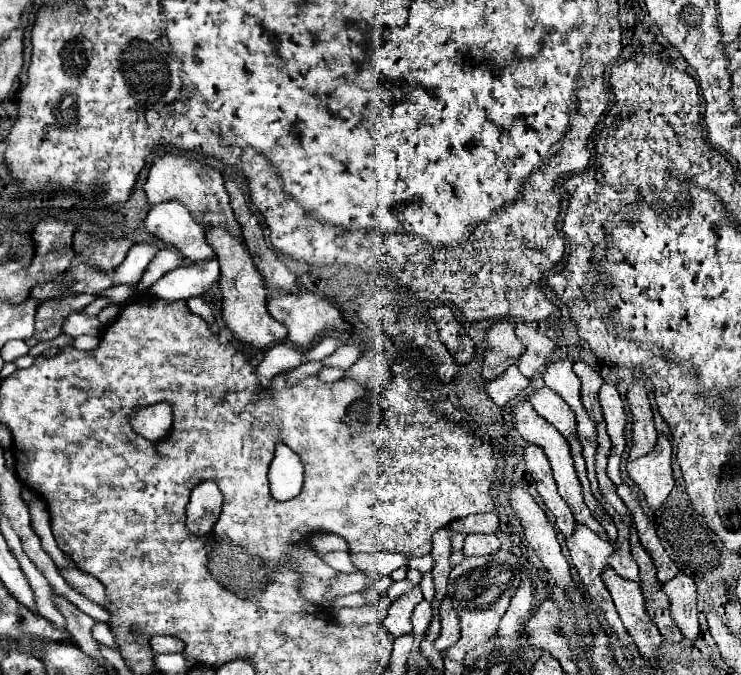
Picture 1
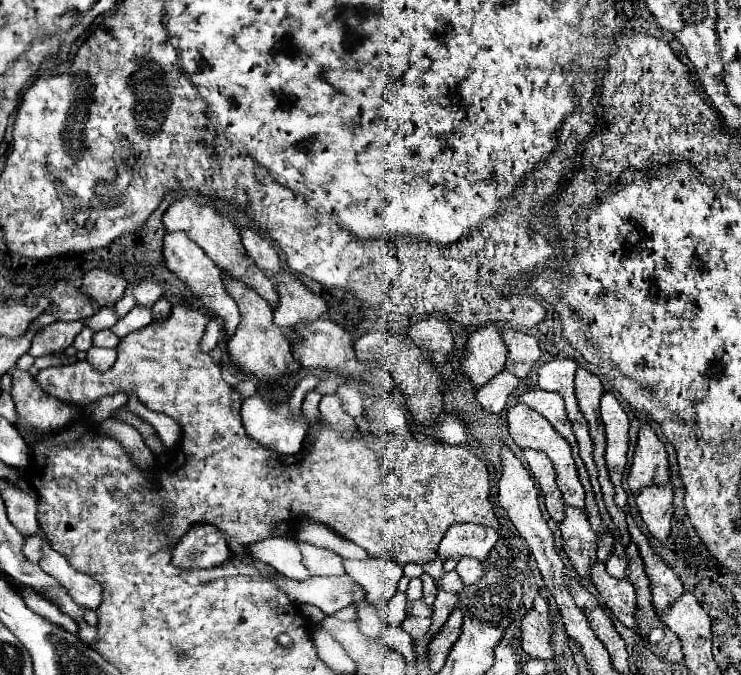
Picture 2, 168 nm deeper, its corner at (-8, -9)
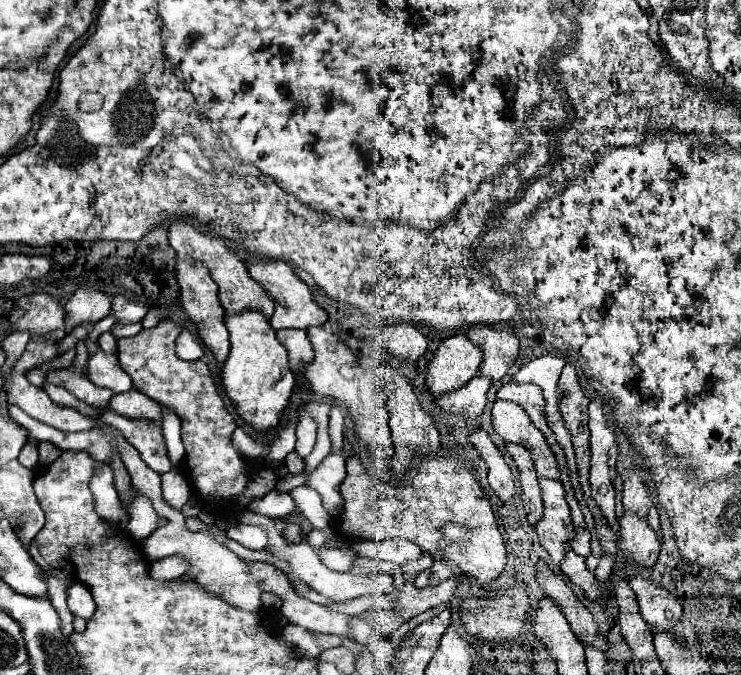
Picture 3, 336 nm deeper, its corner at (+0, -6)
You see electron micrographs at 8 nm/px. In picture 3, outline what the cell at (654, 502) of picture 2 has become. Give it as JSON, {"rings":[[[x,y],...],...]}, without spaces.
{"rings":[[[626,510],[624,516],[620,518],[618,548],[620,552],[616,558],[616,566],[628,562],[628,564],[650,568],[656,564],[660,552],[660,538],[650,528],[650,524],[644,522],[640,514]]]}

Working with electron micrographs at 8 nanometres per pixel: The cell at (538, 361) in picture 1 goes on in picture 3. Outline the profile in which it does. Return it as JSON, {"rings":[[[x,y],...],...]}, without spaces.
{"rings":[[[492,326],[470,328],[468,336],[484,350],[480,376],[488,376],[492,382],[502,380],[518,358],[518,338],[506,330],[496,330]]]}

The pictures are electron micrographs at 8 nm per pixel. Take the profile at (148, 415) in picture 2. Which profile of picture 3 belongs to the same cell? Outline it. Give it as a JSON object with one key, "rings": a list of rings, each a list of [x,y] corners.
{"rings":[[[96,350],[94,354],[90,354],[88,366],[86,366],[86,378],[96,386],[110,388],[114,394],[128,392],[132,388],[132,380],[120,368],[116,354],[106,354],[102,350]]]}

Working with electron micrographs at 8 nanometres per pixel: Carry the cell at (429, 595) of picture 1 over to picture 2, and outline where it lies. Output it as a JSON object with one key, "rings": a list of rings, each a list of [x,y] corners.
{"rings":[[[422,573],[420,579],[422,579],[422,587],[424,587],[422,601],[424,601],[428,607],[432,607],[434,599],[436,599],[436,583],[434,583],[434,579],[432,579],[430,575],[426,575],[426,573]]]}

